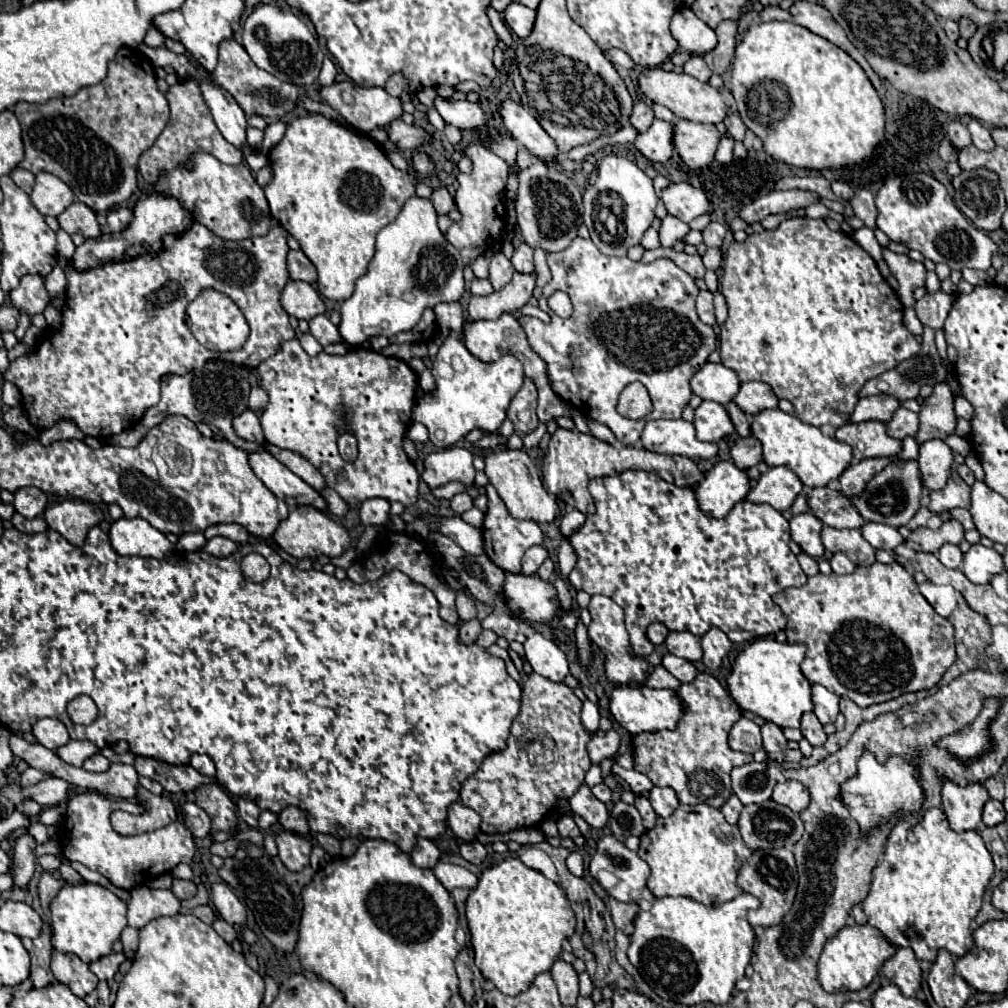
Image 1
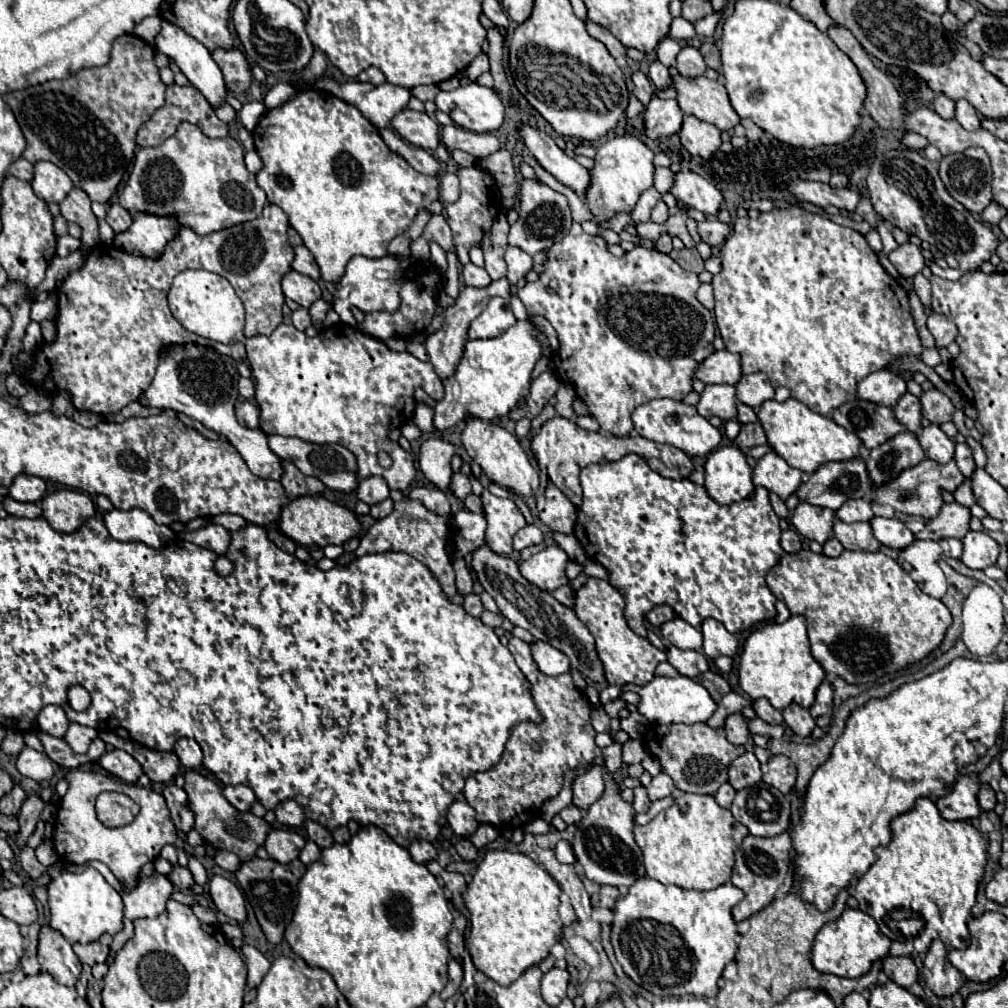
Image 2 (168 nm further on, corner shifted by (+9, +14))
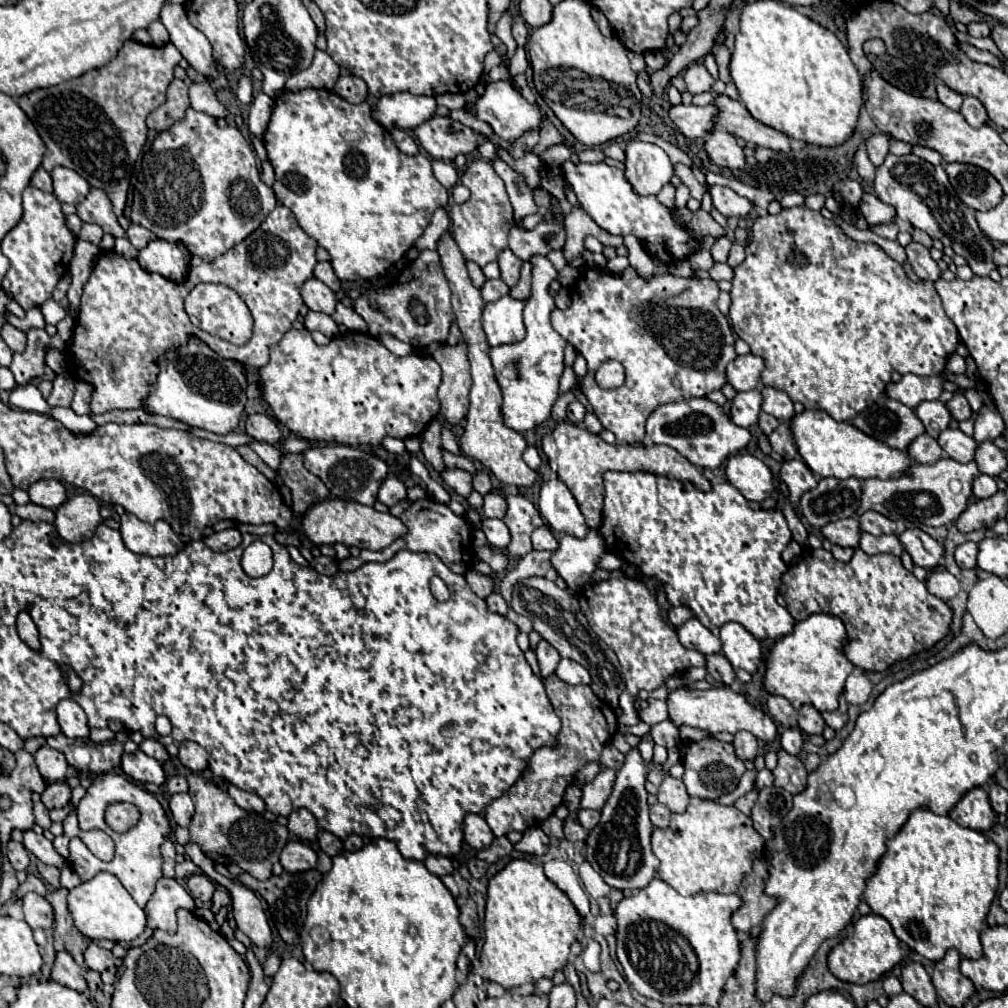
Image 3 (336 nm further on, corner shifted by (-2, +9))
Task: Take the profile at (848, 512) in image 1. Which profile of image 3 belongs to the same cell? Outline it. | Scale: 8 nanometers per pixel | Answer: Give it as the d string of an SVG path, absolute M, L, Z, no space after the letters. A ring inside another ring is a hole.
M868 510L868 512L860 514L858 522L860 522L860 530L870 532L870 534L874 534L874 536L894 534L894 532L896 532L896 524L894 524L890 518L884 518L882 514L878 514L878 512L874 512L874 510Z

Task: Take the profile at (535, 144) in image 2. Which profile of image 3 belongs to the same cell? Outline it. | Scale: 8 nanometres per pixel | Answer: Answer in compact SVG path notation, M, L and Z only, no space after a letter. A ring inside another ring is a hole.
M566 160L560 166L564 180L572 186L572 190L578 196L580 206L592 216L592 220L604 228L610 234L634 234L638 240L644 240L646 252L654 254L662 262L676 262L682 258L688 258L696 250L696 240L692 240L690 232L682 226L676 224L672 218L672 212L662 206L656 196L640 198L632 186L628 186L624 172L620 168L612 168L604 162L600 164L582 164L580 168L572 162Z

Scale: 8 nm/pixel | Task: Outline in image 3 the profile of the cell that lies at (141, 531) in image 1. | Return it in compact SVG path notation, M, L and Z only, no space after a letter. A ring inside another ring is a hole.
M128 512L120 518L120 534L128 550L146 556L172 556L184 546L168 522L158 520L156 524L148 524Z

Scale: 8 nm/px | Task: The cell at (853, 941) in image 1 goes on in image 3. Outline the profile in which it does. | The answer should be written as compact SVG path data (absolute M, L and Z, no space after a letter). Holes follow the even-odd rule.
M868 914L868 916L860 916L852 928L852 934L846 936L840 944L836 944L830 950L828 968L836 978L840 978L844 982L868 984L868 982L880 980L882 974L892 970L898 962L902 962L902 958L904 958L902 944L894 936L888 920L878 914Z

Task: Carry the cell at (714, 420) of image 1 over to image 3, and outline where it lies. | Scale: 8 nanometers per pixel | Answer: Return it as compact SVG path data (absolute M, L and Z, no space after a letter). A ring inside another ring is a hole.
M748 390L748 392L738 392L732 398L732 408L730 408L730 418L734 424L748 428L758 422L760 414L760 404L762 404L762 394L760 390Z

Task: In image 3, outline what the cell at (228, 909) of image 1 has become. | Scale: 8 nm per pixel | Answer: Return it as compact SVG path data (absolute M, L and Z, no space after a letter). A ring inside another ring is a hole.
M228 884L228 892L232 898L232 914L238 928L252 940L252 944L270 946L272 932L260 898L242 884Z

